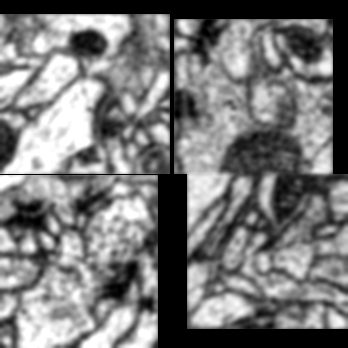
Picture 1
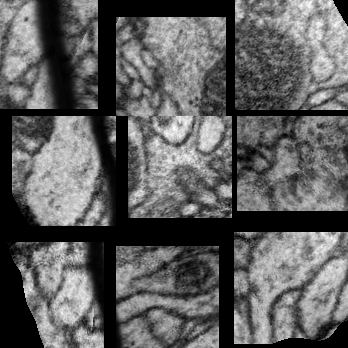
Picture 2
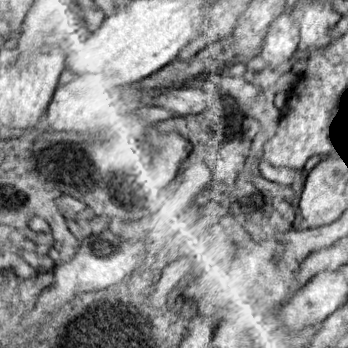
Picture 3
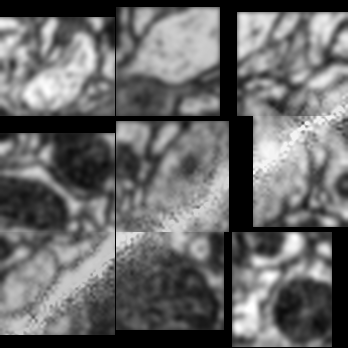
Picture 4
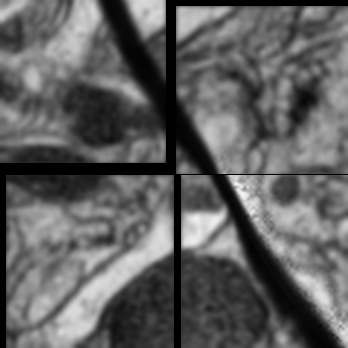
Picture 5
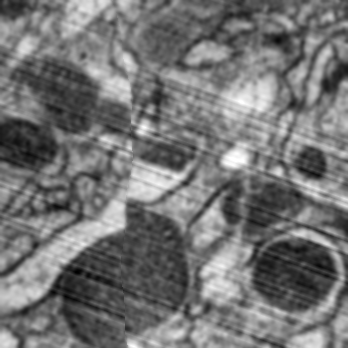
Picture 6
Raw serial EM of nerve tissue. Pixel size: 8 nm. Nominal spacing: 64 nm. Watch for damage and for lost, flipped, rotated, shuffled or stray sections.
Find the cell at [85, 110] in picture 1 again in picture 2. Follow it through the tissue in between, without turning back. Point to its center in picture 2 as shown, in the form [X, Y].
[68, 166]

